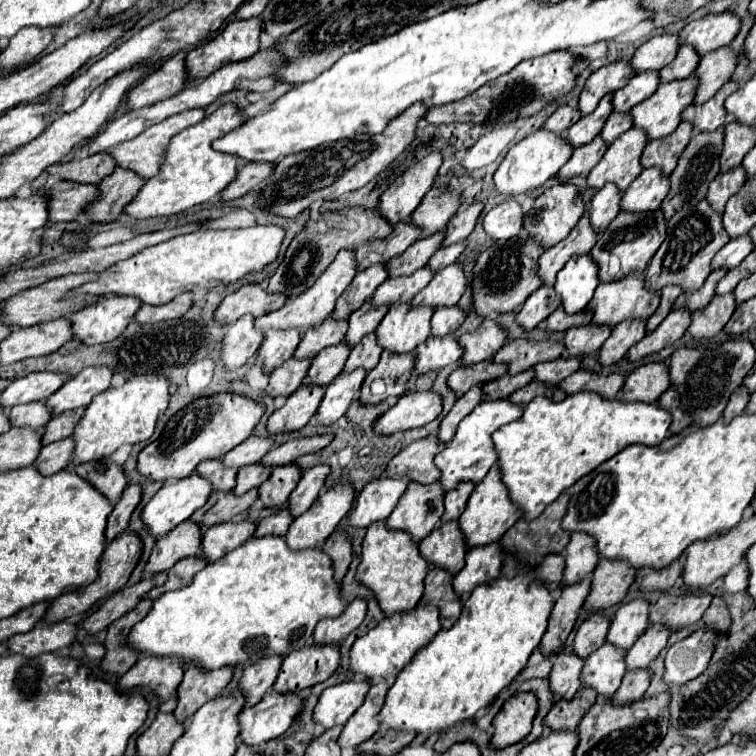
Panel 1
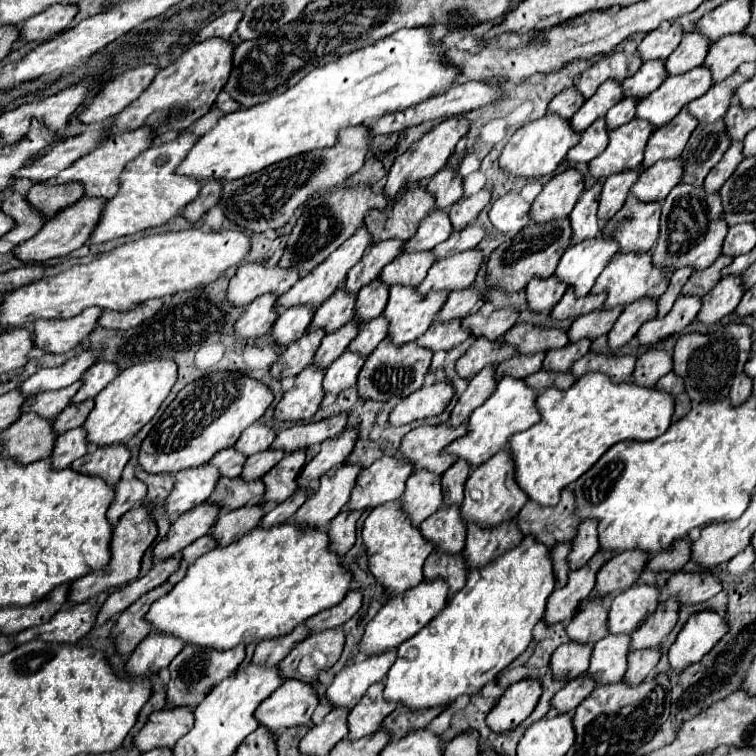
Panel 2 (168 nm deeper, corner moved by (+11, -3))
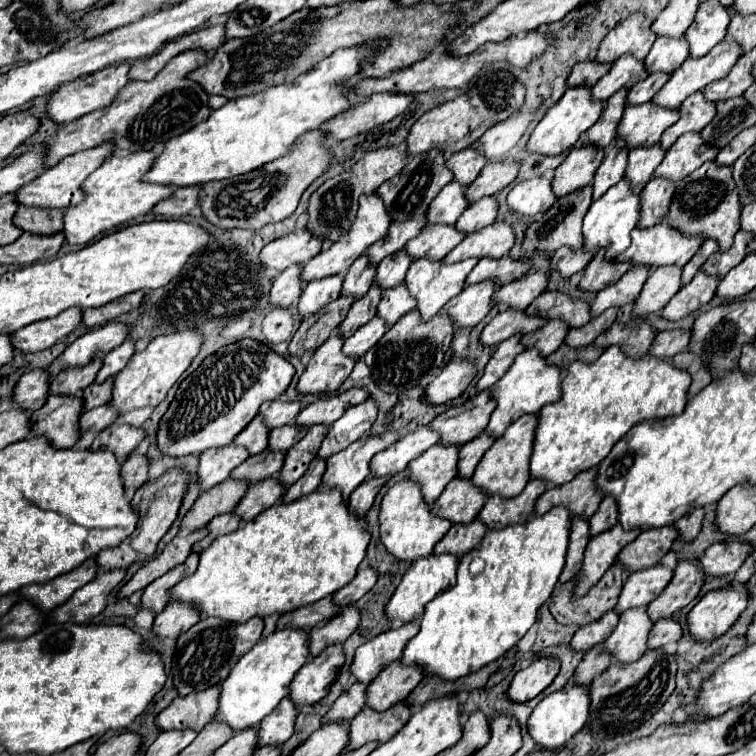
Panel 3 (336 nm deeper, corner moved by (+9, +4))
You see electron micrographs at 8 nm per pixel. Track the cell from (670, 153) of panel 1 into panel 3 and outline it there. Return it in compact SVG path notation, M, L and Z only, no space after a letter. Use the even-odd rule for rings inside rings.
M695 92L691 98L687 98L681 104L679 112L681 112L681 118L671 128L667 128L659 140L659 146L663 150L669 150L681 134L703 130L715 116L715 104L707 102L701 92Z

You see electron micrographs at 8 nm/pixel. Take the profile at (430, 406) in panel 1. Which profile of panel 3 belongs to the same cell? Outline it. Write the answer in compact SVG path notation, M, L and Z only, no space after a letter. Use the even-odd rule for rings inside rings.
M467 358L449 360L443 366L443 370L439 372L439 376L427 384L427 388L421 396L421 402L449 404L451 400L459 398L465 392L465 388L471 384L475 374L477 374L477 370Z

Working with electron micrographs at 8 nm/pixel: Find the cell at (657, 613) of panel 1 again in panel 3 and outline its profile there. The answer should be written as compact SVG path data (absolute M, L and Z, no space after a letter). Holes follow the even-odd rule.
M727 538L727 542L707 548L705 556L699 558L697 564L703 576L727 576L737 572L749 552L749 542L743 542L741 538Z

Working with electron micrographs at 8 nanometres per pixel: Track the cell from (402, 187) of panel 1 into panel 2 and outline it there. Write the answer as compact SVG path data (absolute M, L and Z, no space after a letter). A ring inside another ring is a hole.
M449 117L445 121L441 121L439 125L435 125L431 131L427 131L419 141L415 141L403 155L399 155L387 175L387 183L385 183L385 195L389 199L395 199L397 193L401 189L405 189L407 183L413 183L413 181L421 181L421 179L431 179L437 171L441 171L449 157L453 155L455 151L455 145L459 143L461 137L465 137L469 133L469 127L471 123L465 119L465 117ZM463 123L465 123L465 131L463 131Z

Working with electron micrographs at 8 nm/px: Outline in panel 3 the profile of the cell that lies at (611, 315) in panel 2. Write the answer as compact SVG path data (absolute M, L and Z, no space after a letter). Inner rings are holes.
M631 268L617 284L603 288L595 296L595 300L591 304L591 314L599 316L603 310L607 310L611 306L621 308L625 304L631 304L639 296L647 276L649 276L649 268Z

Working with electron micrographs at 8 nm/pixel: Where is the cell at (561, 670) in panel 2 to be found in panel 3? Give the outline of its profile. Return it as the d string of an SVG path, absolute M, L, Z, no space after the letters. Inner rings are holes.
M611 610L611 612L607 612L607 616L603 616L603 618L597 620L595 624L581 626L581 628L575 632L575 636L573 636L571 644L569 644L571 650L575 650L575 652L583 652L583 654L585 654L585 652L591 650L595 644L605 642L607 636L611 634L611 630L615 628L617 620L619 620L617 612Z

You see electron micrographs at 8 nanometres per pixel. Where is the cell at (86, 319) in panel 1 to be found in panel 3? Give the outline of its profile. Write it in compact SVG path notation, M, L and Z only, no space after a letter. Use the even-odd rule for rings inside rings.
M69 308L51 320L39 320L31 328L13 334L13 346L23 352L41 352L67 338L81 324L81 308Z

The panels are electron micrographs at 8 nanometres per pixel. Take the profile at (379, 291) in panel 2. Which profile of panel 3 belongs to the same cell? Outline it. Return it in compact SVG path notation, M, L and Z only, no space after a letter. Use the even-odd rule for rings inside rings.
M399 250L387 258L381 260L381 264L377 266L377 276L375 276L375 284L385 292L387 288L399 286L405 280L405 272L411 264L411 258L405 254L405 250Z

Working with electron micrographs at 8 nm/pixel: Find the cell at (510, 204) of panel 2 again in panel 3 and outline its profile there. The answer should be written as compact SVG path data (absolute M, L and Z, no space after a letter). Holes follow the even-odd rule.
M531 178L519 182L507 196L507 206L511 212L519 216L533 218L539 212L547 212L555 202L555 194L551 192L551 180Z

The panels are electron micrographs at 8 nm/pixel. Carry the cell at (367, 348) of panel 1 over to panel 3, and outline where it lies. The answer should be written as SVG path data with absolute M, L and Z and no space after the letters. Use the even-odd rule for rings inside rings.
M405 284L385 290L383 298L377 306L377 316L385 320L387 326L393 326L403 314L407 314L409 310L415 308L415 300L409 296Z

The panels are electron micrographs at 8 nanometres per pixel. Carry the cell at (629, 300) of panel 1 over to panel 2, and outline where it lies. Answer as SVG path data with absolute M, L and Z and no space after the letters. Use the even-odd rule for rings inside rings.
M651 251L647 253L621 253L621 255L615 255L613 261L605 267L605 271L599 275L597 283L593 285L591 293L601 293L605 291L607 293L607 299L605 299L605 305L603 307L617 307L617 305L629 305L641 297L651 297L651 299L659 299L667 287L669 287L669 279L671 279L671 273L669 271L663 271L661 267L655 267L653 265L653 259L651 259Z

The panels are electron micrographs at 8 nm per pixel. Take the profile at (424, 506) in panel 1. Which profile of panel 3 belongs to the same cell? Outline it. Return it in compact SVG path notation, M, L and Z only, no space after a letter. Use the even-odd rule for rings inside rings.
M435 444L409 462L409 478L419 484L427 504L433 504L449 480L457 476L457 452L457 448Z

